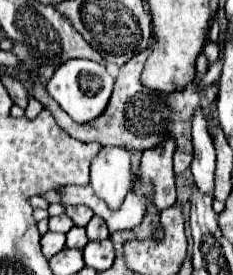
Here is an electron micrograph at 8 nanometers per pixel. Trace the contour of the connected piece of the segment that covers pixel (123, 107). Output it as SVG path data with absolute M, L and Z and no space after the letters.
M147 48L145 52L141 52L139 56L133 56L127 64L121 66L119 70L119 76L115 80L115 86L113 86L113 94L111 94L111 100L105 108L105 112L97 118L97 120L91 120L87 124L77 124L73 122L61 108L59 104L55 104L55 100L51 100L51 96L47 96L47 90L43 86L41 80L31 80L29 78L29 94L33 98L37 98L45 110L51 112L51 116L55 116L55 122L73 138L81 140L81 142L99 142L103 146L125 146L127 150L147 150L147 148L153 148L157 146L161 140L165 140L167 136L173 136L177 140L177 148L183 150L183 152L193 152L193 146L191 146L191 116L193 116L193 110L201 104L203 110L209 114L211 112L211 106L217 98L217 86L211 86L207 90L195 90L197 82L199 82L199 76L203 72L207 72L207 60L205 60L205 54L201 54L197 58L197 76L195 76L195 82L191 82L185 90L181 92L173 92L173 94L157 94L149 88L145 88L141 84L141 72L143 72L143 66L145 66L145 60L149 56L149 50Z

